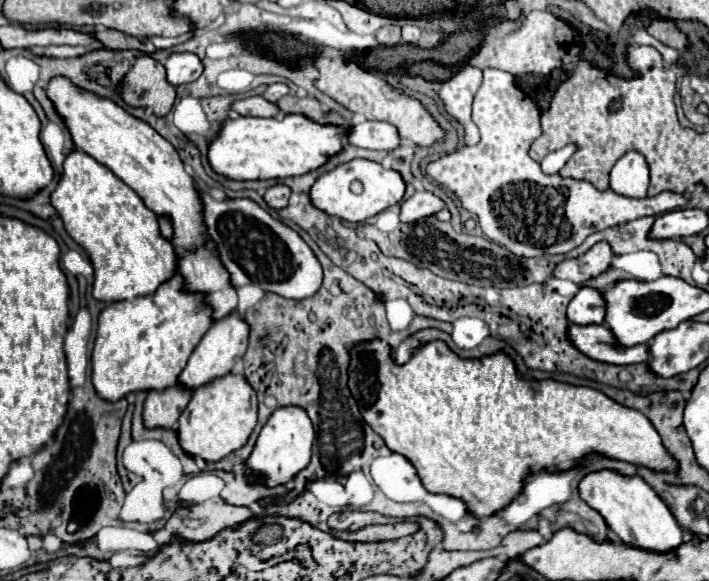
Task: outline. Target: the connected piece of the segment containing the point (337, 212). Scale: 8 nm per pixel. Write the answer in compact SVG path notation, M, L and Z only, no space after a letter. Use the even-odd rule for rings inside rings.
M351 160L317 178L317 182L311 188L311 202L319 210L327 212L329 216L337 216L341 220L359 224L359 222L365 222L367 218L383 212L385 208L401 202L403 194L405 194L405 182L399 172L387 170L381 164L371 162L371 160ZM355 182L361 184L359 192L353 190Z

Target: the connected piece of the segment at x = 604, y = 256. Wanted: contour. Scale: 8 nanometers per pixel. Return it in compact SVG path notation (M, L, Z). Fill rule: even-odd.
M597 242L587 254L573 258L573 260L563 260L561 264L557 264L557 268L553 270L553 276L571 280L575 284L583 284L583 282L607 272L611 268L613 258L615 256L613 256L613 250L609 248L609 244Z

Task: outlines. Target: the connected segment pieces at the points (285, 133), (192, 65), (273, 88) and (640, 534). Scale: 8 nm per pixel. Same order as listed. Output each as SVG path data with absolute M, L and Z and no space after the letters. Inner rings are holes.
M301 114L283 118L237 118L225 120L219 136L209 144L209 162L217 174L233 180L265 180L301 176L321 168L343 150L343 138L351 126L317 124Z
M171 54L167 60L167 80L173 86L197 80L203 74L203 64L197 54Z
M277 82L277 84L271 84L267 90L265 90L265 98L269 100L269 102L277 102L281 96L285 96L289 92L289 86L287 84L281 84L281 82Z
M613 470L589 472L579 482L579 496L605 518L607 526L623 542L631 546L655 552L667 552L683 542L681 526L677 524L665 502L641 476L621 476L621 472Z

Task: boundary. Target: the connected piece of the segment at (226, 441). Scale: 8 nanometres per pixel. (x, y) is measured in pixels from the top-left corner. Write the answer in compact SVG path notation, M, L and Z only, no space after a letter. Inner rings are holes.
M229 372L221 380L203 384L193 392L191 402L179 416L179 442L191 456L201 456L207 462L217 462L239 450L257 424L257 396L243 374Z

